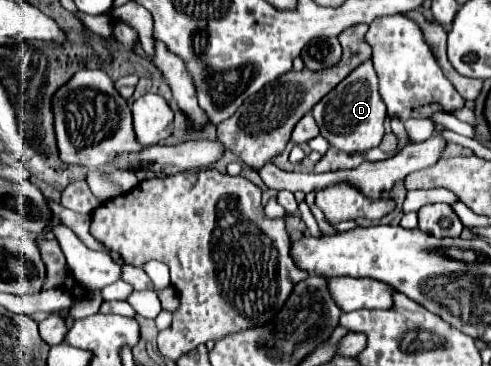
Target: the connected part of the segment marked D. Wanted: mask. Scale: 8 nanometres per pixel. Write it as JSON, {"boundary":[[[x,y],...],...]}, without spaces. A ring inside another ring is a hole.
{"boundary":[[[372,59],[356,67],[346,79],[342,79],[314,109],[312,115],[320,127],[322,137],[330,141],[330,145],[338,151],[358,153],[376,147],[384,135],[386,121],[386,105],[382,103],[378,91],[378,77],[372,65]]]}

